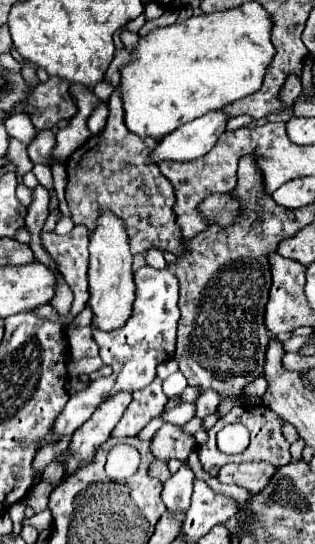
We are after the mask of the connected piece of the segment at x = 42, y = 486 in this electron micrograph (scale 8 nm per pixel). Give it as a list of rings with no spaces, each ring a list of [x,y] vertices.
[[[42,481],[42,483],[38,483],[38,487],[34,487],[34,489],[24,497],[24,503],[30,505],[30,507],[34,507],[36,513],[40,513],[40,511],[44,511],[44,509],[48,507],[48,497],[50,497],[50,493],[52,493],[54,489],[56,489],[56,485],[50,485],[50,483]]]

